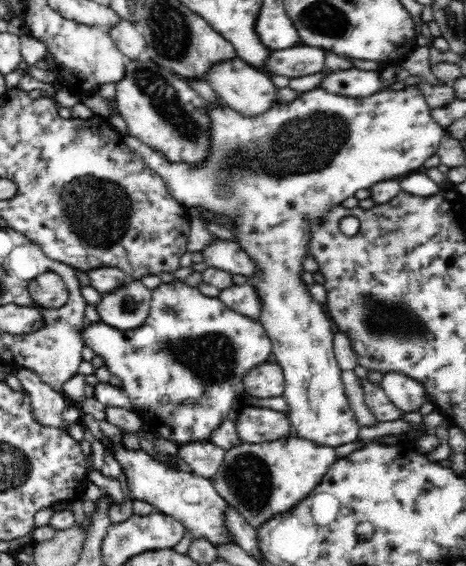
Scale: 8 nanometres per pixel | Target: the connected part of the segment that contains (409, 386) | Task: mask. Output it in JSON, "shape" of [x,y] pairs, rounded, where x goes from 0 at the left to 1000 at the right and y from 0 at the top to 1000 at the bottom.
{"shape":[[[865,661],[826,663],[818,684],[843,719],[854,723],[861,731],[899,728],[899,721],[921,710],[908,682]]]}

